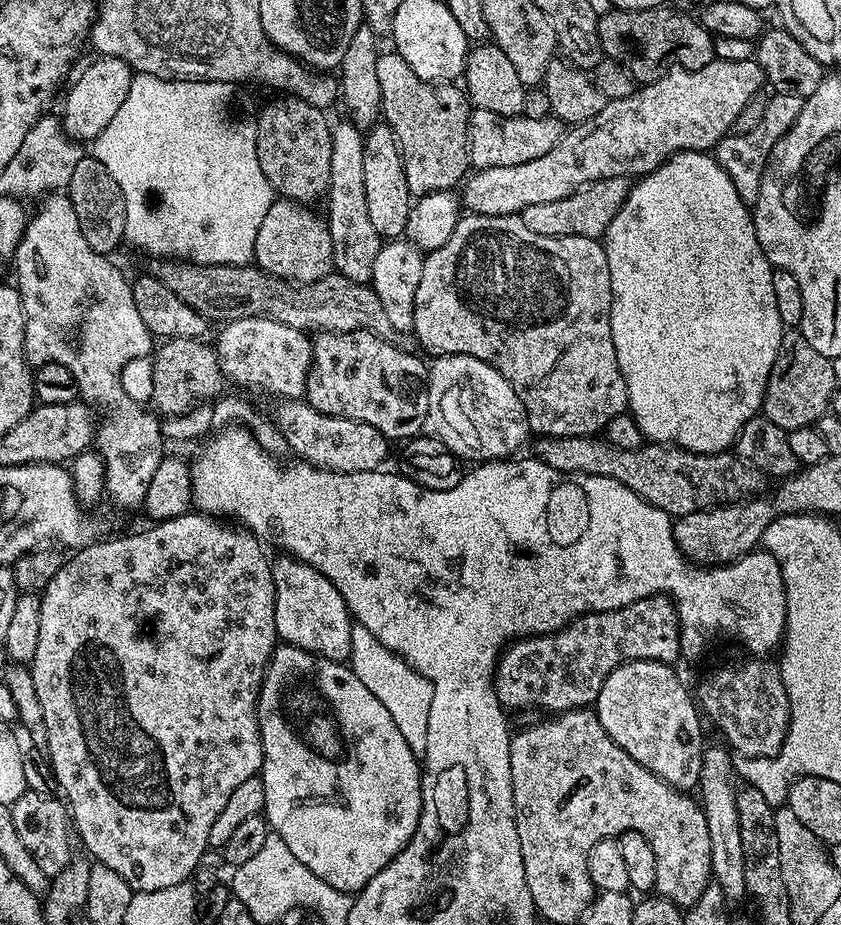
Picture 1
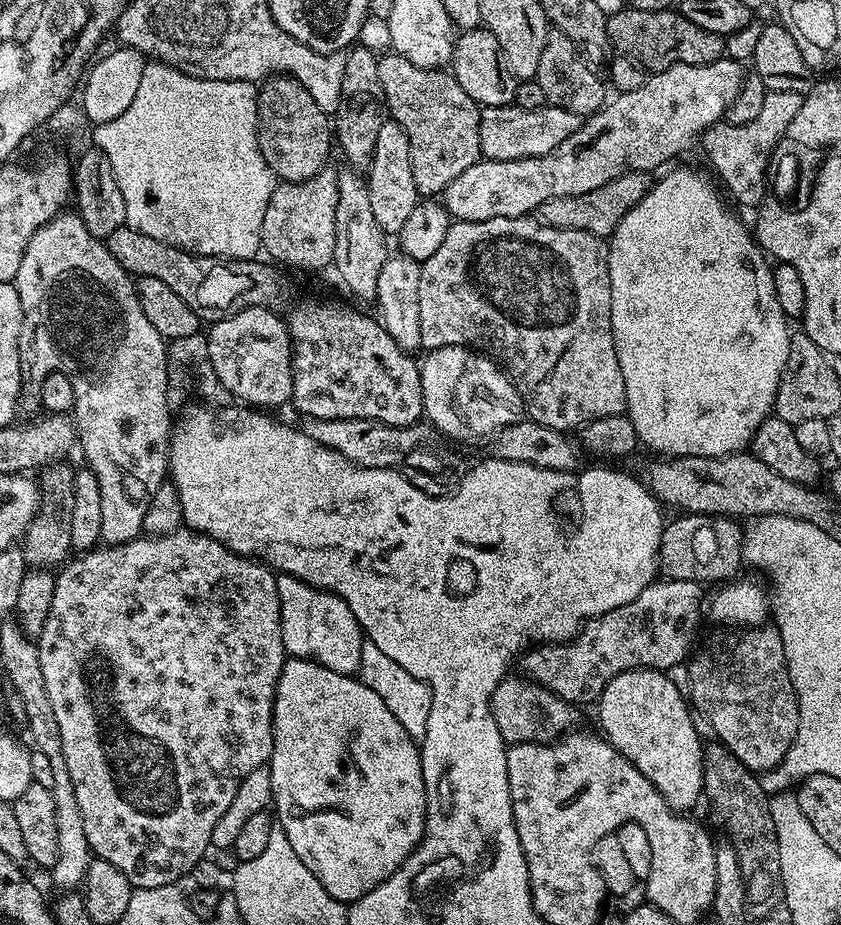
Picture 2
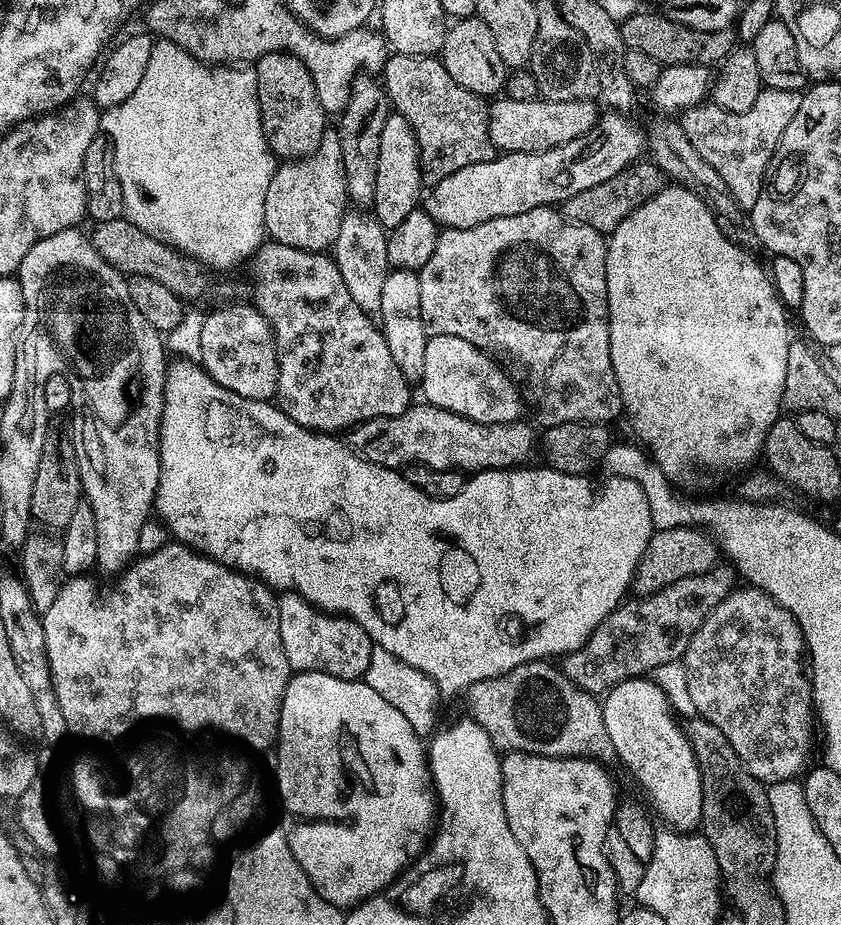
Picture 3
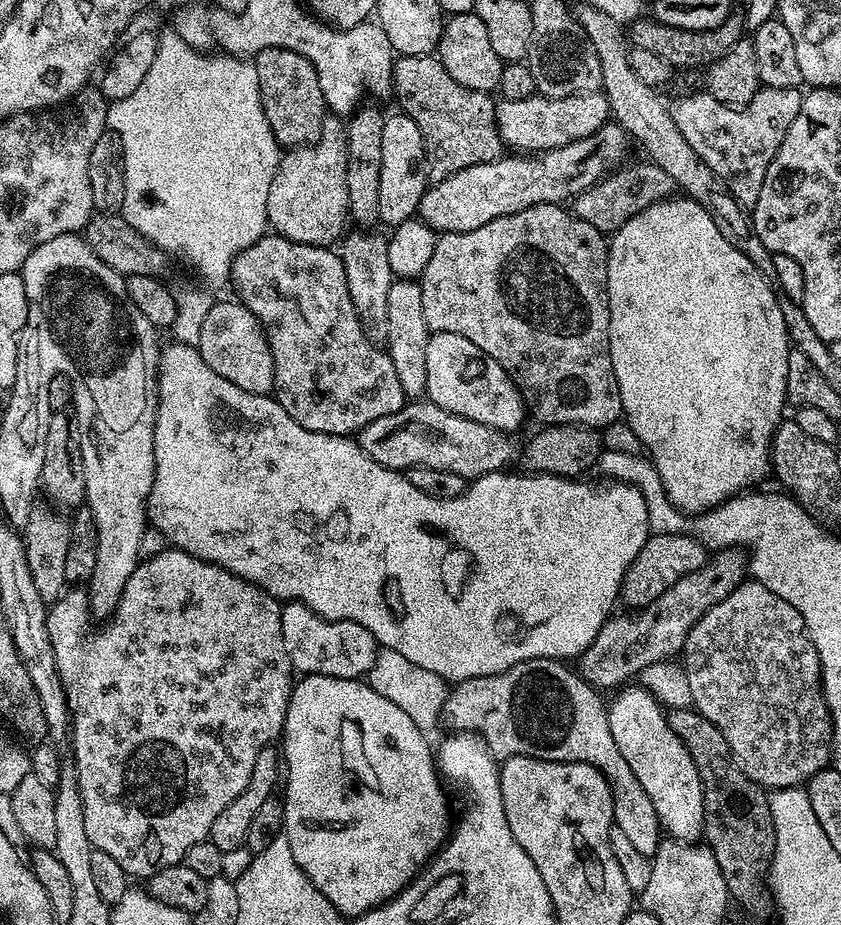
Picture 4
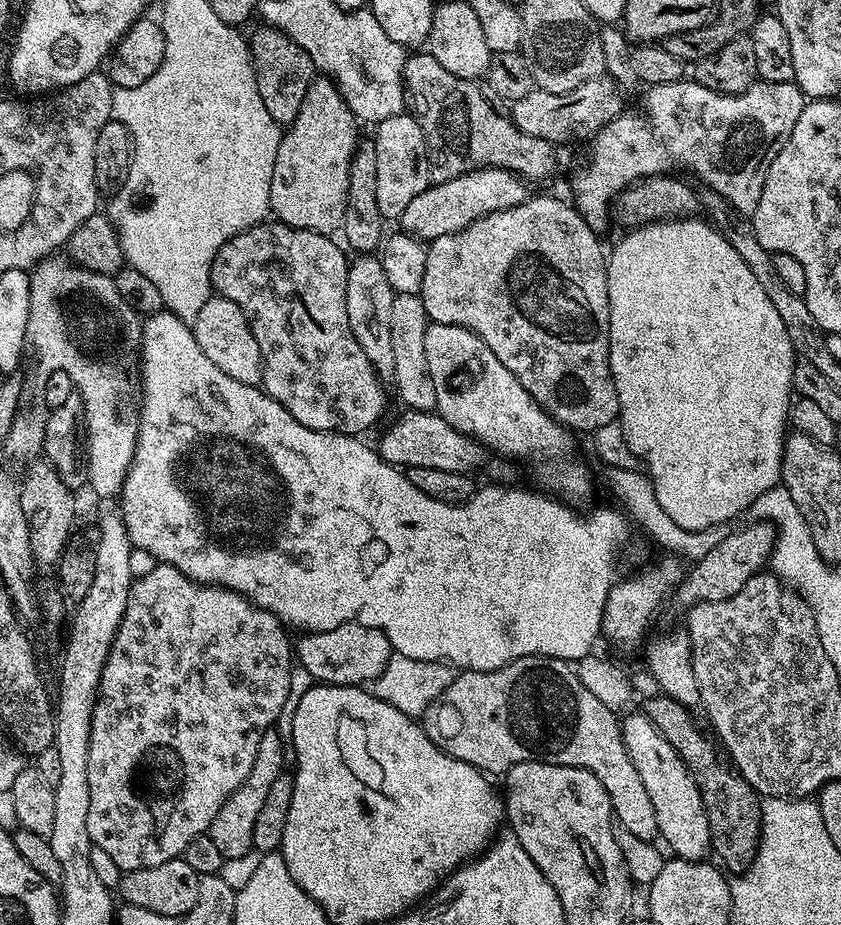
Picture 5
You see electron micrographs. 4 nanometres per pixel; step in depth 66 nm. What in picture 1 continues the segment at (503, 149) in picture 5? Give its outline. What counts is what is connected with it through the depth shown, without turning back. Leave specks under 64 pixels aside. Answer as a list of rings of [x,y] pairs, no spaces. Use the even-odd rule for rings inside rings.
[[[384,50],[380,53],[378,87],[382,90],[382,120],[394,130],[394,138],[400,147],[402,166],[406,170],[406,186],[409,192],[417,197],[424,196],[427,192],[455,189],[465,179],[470,168],[470,103],[465,89],[452,82],[433,82],[418,78],[395,50]]]

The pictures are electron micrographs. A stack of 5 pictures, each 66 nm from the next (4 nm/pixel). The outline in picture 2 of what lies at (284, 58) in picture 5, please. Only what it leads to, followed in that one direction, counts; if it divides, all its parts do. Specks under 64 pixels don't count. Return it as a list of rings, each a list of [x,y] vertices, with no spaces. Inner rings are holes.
[[[277,74],[261,83],[256,93],[256,133],[258,150],[266,158],[277,181],[297,184],[314,178],[329,163],[328,155],[334,152],[334,124],[329,113],[318,110],[318,102],[306,94],[306,88],[292,76]]]

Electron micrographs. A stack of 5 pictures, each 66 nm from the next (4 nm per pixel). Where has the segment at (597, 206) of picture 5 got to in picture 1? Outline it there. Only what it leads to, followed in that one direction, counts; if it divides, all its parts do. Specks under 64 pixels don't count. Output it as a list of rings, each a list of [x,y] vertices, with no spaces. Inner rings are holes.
[[[777,92],[769,95],[767,102],[766,114],[762,114],[762,122],[758,122],[754,130],[723,136],[714,149],[716,161],[720,163],[722,170],[726,170],[726,174],[730,174],[730,182],[734,182],[734,190],[738,190],[738,198],[742,198],[742,202],[749,206],[755,205],[760,193],[764,165],[768,163],[772,148],[788,133],[790,126],[794,126],[798,114],[802,114],[804,97]]]

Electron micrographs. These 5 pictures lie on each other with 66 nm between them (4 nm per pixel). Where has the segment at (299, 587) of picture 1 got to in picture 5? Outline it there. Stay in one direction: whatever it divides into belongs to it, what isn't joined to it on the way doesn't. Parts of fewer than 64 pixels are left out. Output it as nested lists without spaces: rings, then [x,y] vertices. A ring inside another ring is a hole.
[[[351,622],[334,626],[334,630],[310,632],[299,638],[301,640],[294,644],[295,659],[299,667],[312,675],[313,681],[321,684],[367,685],[382,674],[386,662],[394,655],[382,629]]]

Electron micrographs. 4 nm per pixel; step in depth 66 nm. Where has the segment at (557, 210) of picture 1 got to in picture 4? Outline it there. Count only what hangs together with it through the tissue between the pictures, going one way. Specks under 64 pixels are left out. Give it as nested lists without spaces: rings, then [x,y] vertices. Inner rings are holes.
[[[651,162],[632,164],[629,168],[617,167],[615,171],[604,177],[600,183],[590,186],[585,192],[579,192],[571,201],[571,211],[582,222],[590,222],[590,226],[599,232],[611,234],[618,231],[634,214],[646,210],[660,200],[667,200],[677,191],[676,184],[662,167]]]

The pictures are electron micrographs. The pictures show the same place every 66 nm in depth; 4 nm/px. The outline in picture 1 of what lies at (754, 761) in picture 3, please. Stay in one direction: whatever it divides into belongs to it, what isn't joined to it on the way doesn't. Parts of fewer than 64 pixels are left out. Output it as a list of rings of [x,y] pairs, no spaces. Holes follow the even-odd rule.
[[[744,658],[733,668],[720,668],[712,672],[700,684],[700,689],[695,689],[694,696],[702,709],[703,715],[708,716],[716,723],[716,728],[725,736],[727,747],[736,756],[746,758],[771,758],[778,754],[782,742],[788,733],[790,722],[790,702],[786,698],[786,686],[780,677],[780,669],[775,663],[771,664],[768,658]]]

